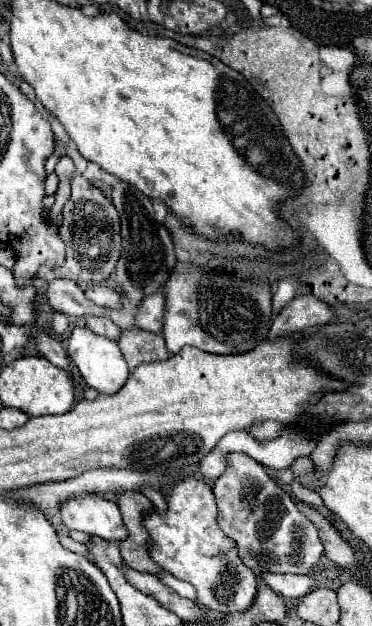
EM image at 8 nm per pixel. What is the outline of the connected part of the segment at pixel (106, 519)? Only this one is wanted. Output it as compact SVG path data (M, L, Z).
M74 496L58 506L62 522L68 530L82 530L104 540L126 538L126 528L116 502L102 496Z

